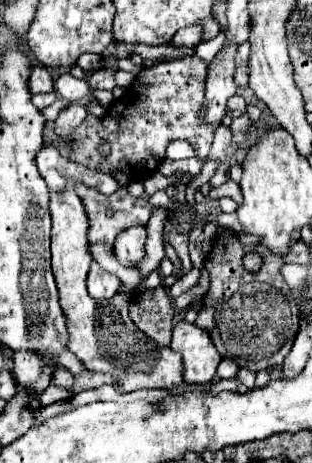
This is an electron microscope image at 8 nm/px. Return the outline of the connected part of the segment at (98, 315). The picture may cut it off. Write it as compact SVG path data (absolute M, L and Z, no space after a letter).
M74 181L66 191L50 193L52 215L52 273L58 287L60 307L68 319L68 349L84 361L90 371L112 373L126 393L152 387L174 389L182 379L182 357L170 347L160 347L150 341L128 317L130 295L116 295L108 301L96 301L86 291L86 275L92 263L88 251L88 217L80 197L74 191Z

